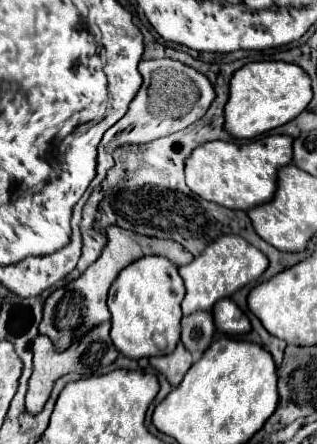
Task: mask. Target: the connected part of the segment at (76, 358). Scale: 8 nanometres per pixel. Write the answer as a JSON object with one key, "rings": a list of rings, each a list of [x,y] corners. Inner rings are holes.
{"rings":[[[108,322],[98,326],[98,328],[94,328],[86,338],[82,338],[80,342],[74,342],[64,352],[56,352],[52,348],[52,340],[40,334],[34,340],[32,352],[34,352],[34,372],[32,372],[30,380],[28,380],[28,392],[26,392],[26,410],[30,414],[38,414],[44,408],[44,404],[46,404],[50,392],[52,392],[52,386],[60,376],[64,376],[68,372],[80,372],[84,376],[92,376],[94,370],[98,374],[100,368],[110,366],[118,358],[118,350],[114,348],[114,344],[110,340],[110,324]],[[96,362],[98,362],[98,366],[96,366]]]}

